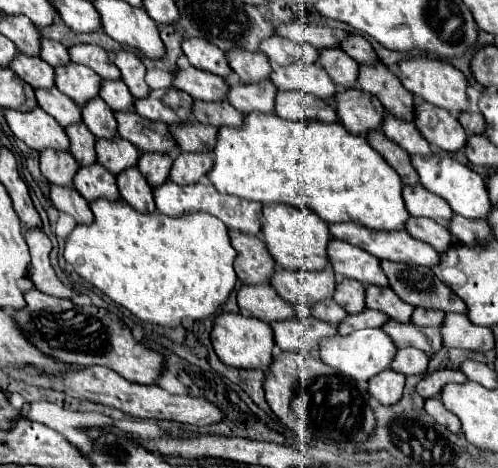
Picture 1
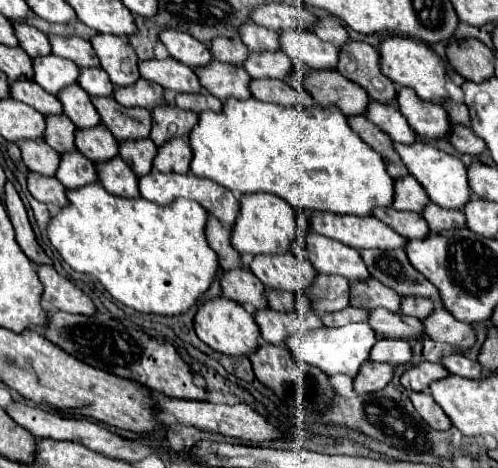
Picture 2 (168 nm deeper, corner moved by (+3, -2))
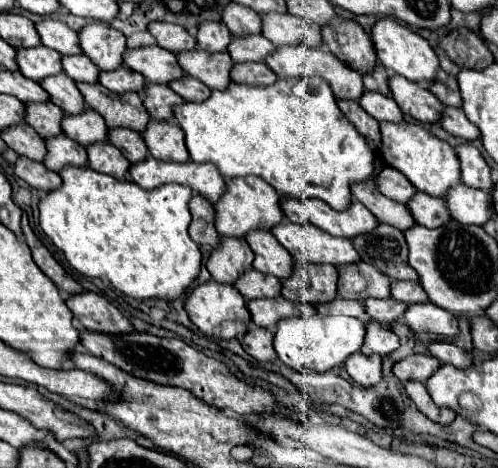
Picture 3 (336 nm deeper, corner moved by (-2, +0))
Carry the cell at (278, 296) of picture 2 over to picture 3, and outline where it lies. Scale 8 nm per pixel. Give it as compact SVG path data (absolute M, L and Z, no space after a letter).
M245 271L239 277L237 283L239 293L251 301L251 299L275 299L281 295L281 281L275 279L273 275L261 275L259 271Z

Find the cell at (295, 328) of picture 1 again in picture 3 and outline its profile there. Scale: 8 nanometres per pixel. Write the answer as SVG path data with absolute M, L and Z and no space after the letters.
M283 297L279 299L255 299L247 301L247 307L251 311L251 319L257 327L271 329L275 327L281 319L293 317L295 315L295 305Z

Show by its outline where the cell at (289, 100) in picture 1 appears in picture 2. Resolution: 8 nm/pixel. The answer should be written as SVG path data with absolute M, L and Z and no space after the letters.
M252 79L250 81L250 93L252 93L252 97L256 97L260 101L270 101L270 103L280 103L280 105L306 105L306 107L312 105L310 95L296 91L286 81Z

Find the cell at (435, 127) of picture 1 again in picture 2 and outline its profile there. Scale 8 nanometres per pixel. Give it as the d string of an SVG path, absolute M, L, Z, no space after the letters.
M398 87L396 101L398 101L402 115L408 119L408 123L418 135L426 139L448 137L450 121L448 121L448 113L444 111L440 103L422 101L412 89L406 89L406 87Z

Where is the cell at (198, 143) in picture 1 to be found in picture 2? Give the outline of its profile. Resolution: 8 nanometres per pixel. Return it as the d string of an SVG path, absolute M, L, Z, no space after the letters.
M160 105L158 109L152 109L150 139L156 145L162 145L164 141L174 137L188 139L188 133L196 125L196 121L198 121L198 115L192 111L178 109L176 105Z

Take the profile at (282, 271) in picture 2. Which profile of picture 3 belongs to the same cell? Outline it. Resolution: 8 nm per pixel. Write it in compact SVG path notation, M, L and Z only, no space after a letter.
M253 231L251 237L245 239L255 253L253 267L265 275L273 275L281 281L289 279L293 275L295 261L291 253L273 237L269 231Z

